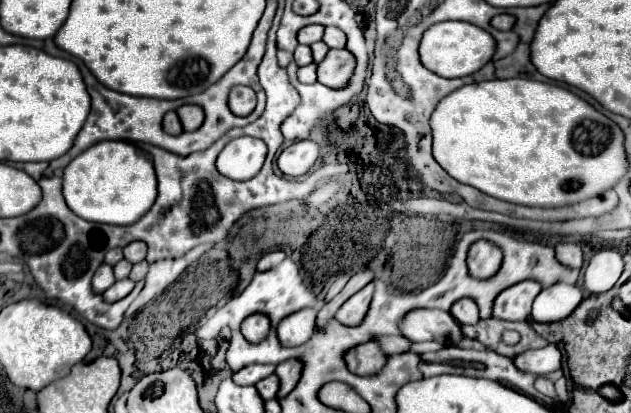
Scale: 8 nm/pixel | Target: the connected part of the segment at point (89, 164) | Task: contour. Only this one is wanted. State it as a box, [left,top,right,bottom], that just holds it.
[63,140,157,226]

